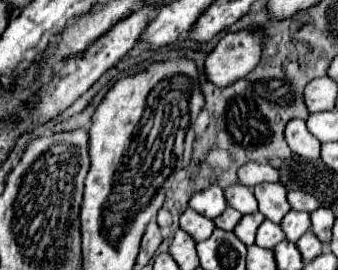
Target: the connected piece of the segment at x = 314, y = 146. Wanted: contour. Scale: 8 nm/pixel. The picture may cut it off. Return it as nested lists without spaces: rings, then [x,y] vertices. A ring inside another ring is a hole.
[[[291,120],[285,128],[285,140],[289,148],[309,160],[321,158],[321,142],[309,134],[305,120]]]

